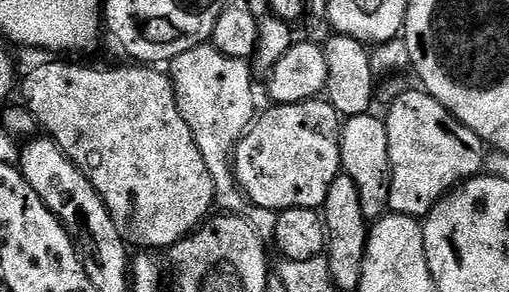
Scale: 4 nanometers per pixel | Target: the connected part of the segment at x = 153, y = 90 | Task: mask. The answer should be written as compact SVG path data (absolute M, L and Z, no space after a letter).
M49 60L53 62L45 62L42 66L37 66L33 71L30 72L29 75L25 78L25 83L20 83L19 86L19 94L21 90L21 94L25 99L23 99L23 105L26 109L30 110L33 113L35 120L37 121L38 127L48 137L52 138L52 140L62 149L63 153L73 162L75 168L79 170L91 182L91 184L95 188L95 192L99 194L99 196L103 200L103 204L106 205L107 212L110 213L111 220L115 220L115 228L119 228L119 236L123 241L128 244L130 247L133 246L141 246L137 248L144 248L149 252L158 252L157 250L164 251L166 248L174 246L180 238L186 238L187 235L192 234L194 230L197 229L198 226L201 225L202 222L206 221L210 217L211 211L214 209L215 203L213 201L213 181L211 180L211 172L207 172L207 164L203 164L203 152L199 152L199 144L195 144L195 136L191 136L191 128L187 128L187 120L183 120L183 116L179 112L179 104L175 100L175 92L173 91L173 80L172 77L168 73L160 74L160 69L154 68L149 64L129 64L133 66L117 66L114 70L92 70L89 66L72 66L72 61L69 60Z

